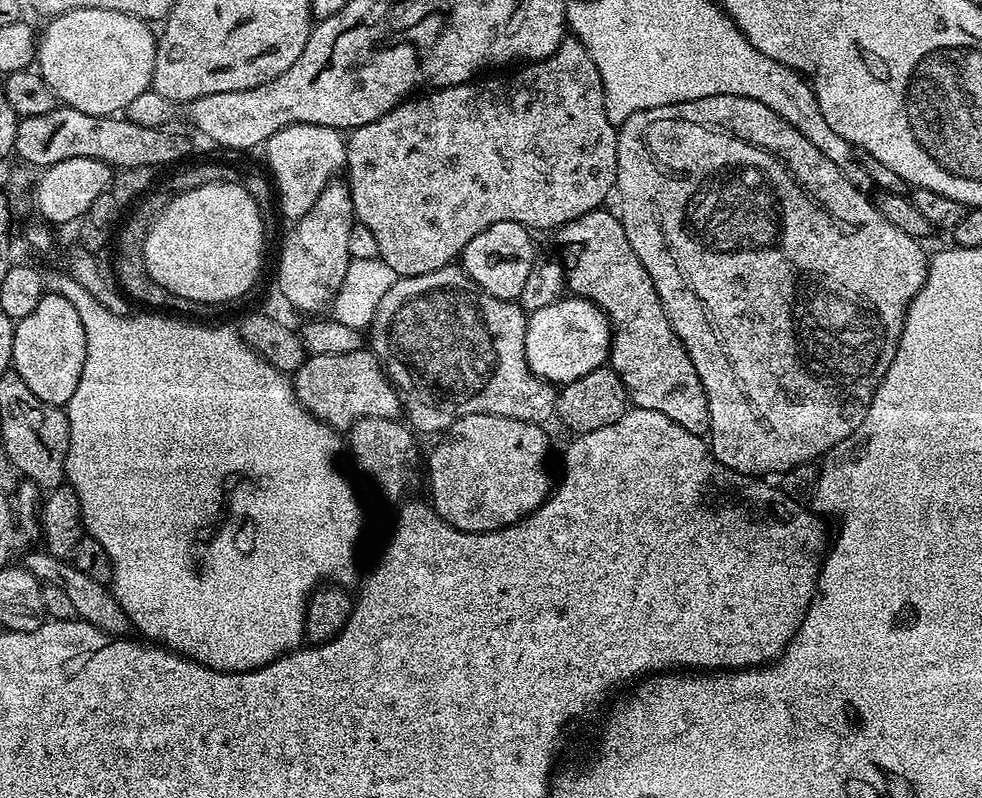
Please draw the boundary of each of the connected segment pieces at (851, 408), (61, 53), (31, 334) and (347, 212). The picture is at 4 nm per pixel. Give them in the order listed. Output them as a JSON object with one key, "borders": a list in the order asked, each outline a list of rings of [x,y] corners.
{"borders":[[[[718,94],[710,98],[698,98],[690,102],[658,106],[650,110],[635,112],[626,118],[624,124],[619,125],[616,134],[616,149],[618,150],[618,162],[616,163],[615,191],[618,196],[620,192],[620,209],[618,209],[620,225],[626,230],[626,238],[630,238],[630,246],[634,246],[634,254],[638,254],[638,262],[642,262],[642,266],[646,266],[646,274],[650,274],[650,278],[654,282],[654,290],[658,290],[658,298],[666,310],[668,320],[671,322],[673,330],[678,334],[682,346],[686,346],[686,350],[690,354],[690,362],[694,362],[694,370],[698,370],[702,390],[706,390],[706,402],[710,410],[710,426],[708,427],[710,447],[712,453],[716,455],[716,460],[722,462],[722,466],[740,472],[744,476],[764,478],[769,475],[767,472],[783,474],[794,467],[816,462],[819,456],[824,456],[831,448],[838,447],[851,432],[853,434],[859,433],[860,427],[864,425],[870,402],[874,398],[886,370],[890,370],[890,362],[894,362],[894,354],[898,350],[898,342],[910,302],[916,297],[918,290],[922,290],[922,286],[926,282],[930,256],[929,253],[926,254],[920,249],[923,248],[921,241],[910,238],[910,234],[902,234],[902,230],[898,230],[898,226],[890,226],[890,222],[886,222],[886,218],[882,218],[875,203],[871,199],[868,201],[859,192],[861,189],[848,181],[842,174],[842,170],[838,170],[838,166],[834,166],[834,162],[830,162],[830,158],[826,158],[826,154],[822,154],[822,150],[818,150],[818,146],[814,146],[814,142],[806,142],[806,138],[802,138],[802,134],[798,134],[798,130],[794,130],[794,126],[790,126],[790,122],[786,122],[781,116],[774,114],[774,110],[770,110],[770,106],[762,106],[762,102],[754,102],[754,98],[742,98],[734,94]]],[[[79,8],[51,17],[45,24],[44,33],[41,31],[38,36],[34,64],[63,107],[91,116],[116,116],[127,110],[138,94],[151,89],[158,36],[145,21],[118,10]]],[[[48,292],[33,313],[15,321],[12,333],[11,367],[20,375],[22,382],[38,394],[43,404],[67,406],[70,398],[74,398],[74,390],[78,390],[82,366],[86,362],[86,330],[74,306],[70,306],[65,296]]],[[[333,182],[328,184],[318,194],[318,202],[310,206],[310,210],[300,220],[295,221],[292,233],[284,240],[284,245],[280,248],[280,265],[276,268],[276,280],[280,283],[280,292],[284,295],[284,300],[288,304],[293,304],[300,312],[304,314],[320,314],[320,312],[329,307],[332,299],[336,297],[336,292],[342,286],[346,278],[348,261],[350,259],[348,251],[350,250],[349,239],[350,230],[354,223],[354,213],[352,210],[352,195],[348,189],[347,183]]]]}

